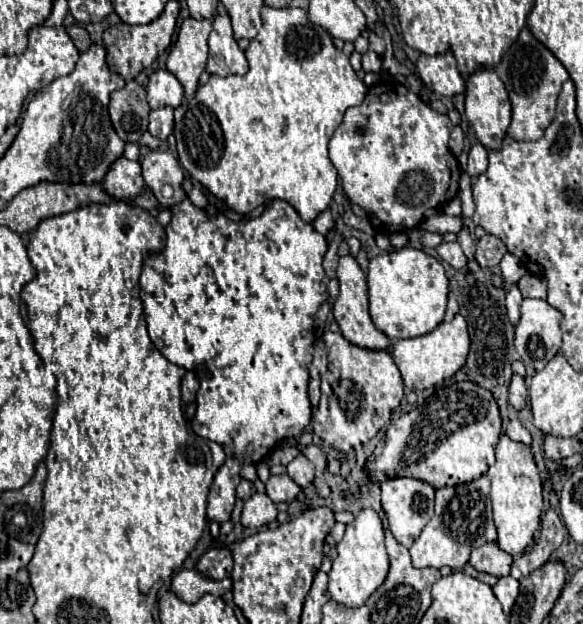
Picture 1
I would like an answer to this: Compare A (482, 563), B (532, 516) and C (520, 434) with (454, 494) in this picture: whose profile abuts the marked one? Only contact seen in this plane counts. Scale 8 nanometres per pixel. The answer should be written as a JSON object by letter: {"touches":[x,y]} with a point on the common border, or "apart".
{"A":{"touches":[477,547]},"B":{"touches":[491,507]},"C":"apart"}

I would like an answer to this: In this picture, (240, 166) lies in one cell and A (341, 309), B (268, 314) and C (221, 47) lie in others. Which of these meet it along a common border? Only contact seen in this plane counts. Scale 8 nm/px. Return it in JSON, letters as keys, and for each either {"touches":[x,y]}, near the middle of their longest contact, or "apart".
{"A":"apart","B":{"touches":[292,207]},"C":{"touches":[235,74]}}

